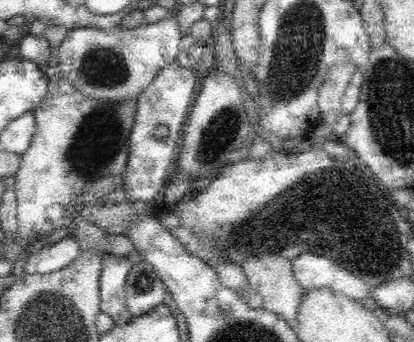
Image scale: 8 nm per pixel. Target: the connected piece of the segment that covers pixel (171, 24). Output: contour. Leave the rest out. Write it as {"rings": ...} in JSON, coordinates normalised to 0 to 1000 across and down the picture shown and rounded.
{"rings":[[[418,47],[374,67],[338,67],[321,91],[307,91],[292,76],[280,82],[283,88],[181,82],[164,94],[152,123],[133,140],[121,137],[106,99],[70,99],[53,108],[51,167],[101,196],[138,187],[140,219],[215,284],[263,298],[331,292],[384,208],[425,178],[442,96]]]}

